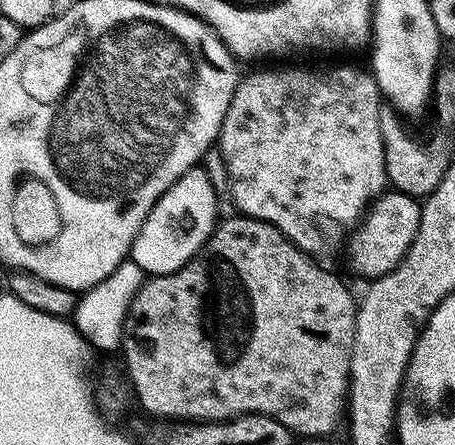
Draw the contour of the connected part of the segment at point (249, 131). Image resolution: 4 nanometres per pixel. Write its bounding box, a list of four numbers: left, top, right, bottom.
[216,64,387,258]

